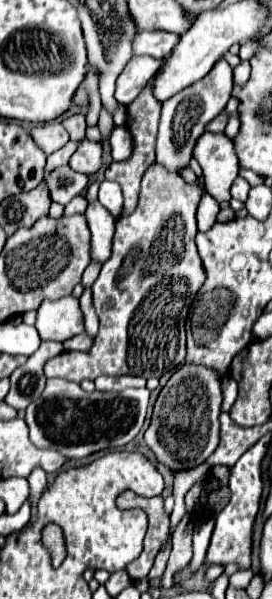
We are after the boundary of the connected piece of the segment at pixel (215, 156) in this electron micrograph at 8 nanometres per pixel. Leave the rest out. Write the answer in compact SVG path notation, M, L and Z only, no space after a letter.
M211 132L203 134L203 138L199 138L195 144L193 158L203 168L207 192L219 204L229 202L231 200L229 188L239 174L231 138L227 138L225 134L211 134Z

